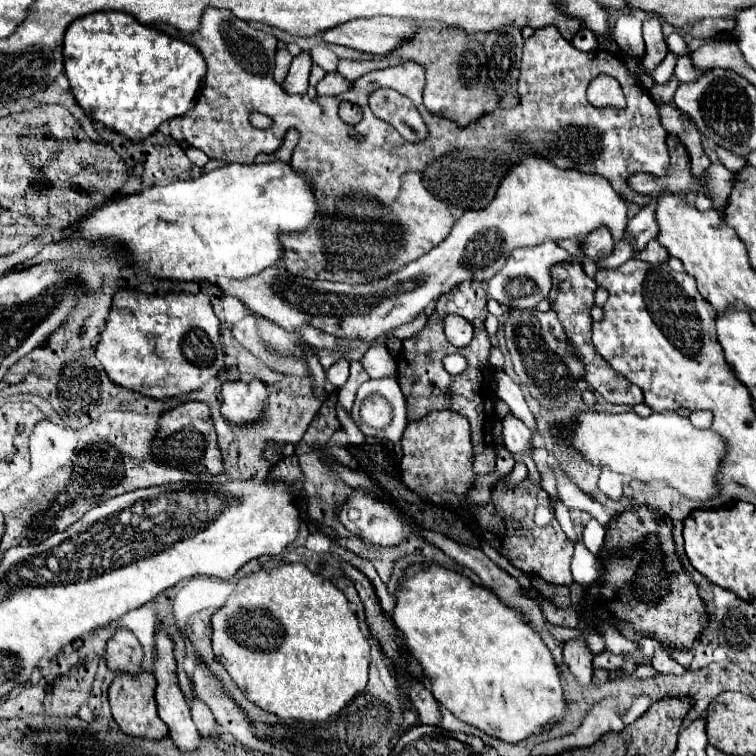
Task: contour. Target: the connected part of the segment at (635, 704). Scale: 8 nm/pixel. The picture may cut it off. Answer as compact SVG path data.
M638 695L634 701L632 701L632 705L626 709L626 713L624 713L624 717L622 717L622 721L624 721L624 725L630 725L630 723L634 723L644 711L648 711L648 707L652 705L652 699L648 697L648 695Z

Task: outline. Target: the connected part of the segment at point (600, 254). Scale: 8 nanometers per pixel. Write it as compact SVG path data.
M600 227L600 229L588 233L588 235L584 237L584 241L580 241L578 245L580 245L580 249L584 251L584 255L586 255L588 259L604 259L604 257L608 257L608 255L612 253L612 249L614 249L612 235L610 235L610 231L608 231L606 227Z

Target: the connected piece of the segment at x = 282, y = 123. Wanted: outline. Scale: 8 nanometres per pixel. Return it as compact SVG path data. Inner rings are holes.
M208 9L204 11L202 19L200 19L200 31L194 31L192 35L184 33L184 31L176 31L176 27L168 25L168 23L156 23L156 27L176 39L182 39L190 45L196 45L200 49L200 53L204 55L206 59L206 65L208 65L208 73L206 73L206 79L204 79L204 87L198 95L198 101L194 105L194 109L190 109L186 115L182 117L176 117L170 121L170 135L174 141L186 141L190 147L196 147L200 151L204 151L210 159L222 159L222 161L228 161L228 163L242 163L242 161L254 161L254 157L258 153L274 153L280 149L282 141L284 141L284 135L288 129L296 129L300 133L300 139L294 147L294 153L292 153L292 167L294 171L300 171L300 175L304 175L312 187L312 193L316 195L316 201L318 201L318 207L320 207L320 215L312 221L312 227L308 227L308 231L302 231L300 235L280 235L280 241L284 243L284 267L292 273L292 275L300 275L300 277L306 277L306 279L328 279L328 281L346 281L346 283L364 283L368 281L368 275L370 277L384 277L384 269L386 265L402 265L402 263L408 263L408 261L415 261L426 254L426 251L430 251L434 248L442 239L446 239L450 235L450 229L454 227L454 223L460 219L460 215L464 215L466 209L484 209L496 195L498 187L500 187L500 179L522 159L522 155L530 153L534 155L540 155L552 163L556 163L556 167L560 169L576 169L576 171L584 171L584 173L596 173L596 175L602 175L606 177L612 187L616 191L620 191L620 195L626 199L626 201L632 201L632 203L638 203L638 205L648 205L650 203L650 195L640 195L636 191L630 189L628 185L628 179L630 175L636 175L636 173L648 173L648 175L654 175L654 177L664 177L668 173L668 167L670 167L670 155L668 155L668 147L666 147L666 137L668 137L668 131L664 129L664 125L660 123L660 111L656 111L656 105L652 103L652 97L650 95L644 95L644 91L640 91L640 87L636 87L636 79L632 79L632 75L628 75L628 71L624 71L624 65L620 63L620 59L616 59L616 55L608 55L608 51L594 51L594 53L582 53L578 51L576 47L572 47L572 43L568 43L554 25L548 25L548 27L542 27L542 29L536 29L534 35L530 39L524 41L524 49L522 49L522 63L520 63L520 77L518 77L518 97L520 97L520 103L514 107L514 109L496 109L494 113L484 113L480 119L476 119L474 123L470 123L468 127L458 127L456 123L452 123L450 119L444 119L444 117L438 117L438 115L432 115L426 111L426 107L422 105L422 87L424 87L424 67L418 65L418 63L402 63L398 67L390 67L390 69L382 69L382 71L372 71L364 77L360 77L358 81L354 81L354 87L342 95L336 95L336 97L314 97L310 99L306 93L304 95L290 95L282 89L282 85L278 85L272 77L272 71L274 71L274 49L276 49L276 43L278 39L272 35L272 33L266 33L266 31L258 31L254 27L250 27L246 21L242 19L236 19L236 15L232 15L232 11L224 11L224 9ZM600 73L606 73L610 77L614 77L622 91L624 91L624 97L626 97L626 103L628 107L626 109L616 109L616 107L592 107L588 101L586 101L586 87L588 83L600 75ZM380 87L390 87L390 89L396 89L398 93L402 95L408 95L414 105L418 107L426 127L428 127L428 139L424 139L424 143L408 143L392 125L384 123L382 119L374 117L370 107L368 107L368 97L372 91L380 89ZM344 101L350 101L350 103L356 103L358 107L362 107L362 121L356 123L356 131L364 137L364 139L352 139L348 133L350 133L350 125L344 123L340 117L338 117L338 105ZM252 111L258 111L258 113L264 113L272 119L272 125L268 129L254 129L248 121L248 115Z

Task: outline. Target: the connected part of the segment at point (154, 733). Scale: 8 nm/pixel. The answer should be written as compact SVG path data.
M144 671L142 675L128 675L128 673L116 675L116 679L110 685L108 699L110 699L110 707L112 707L112 717L122 733L126 733L130 737L150 739L150 741L160 741L168 735L168 727L164 727L164 723L160 723L160 717L156 711L154 687L156 687L156 679L148 671Z

